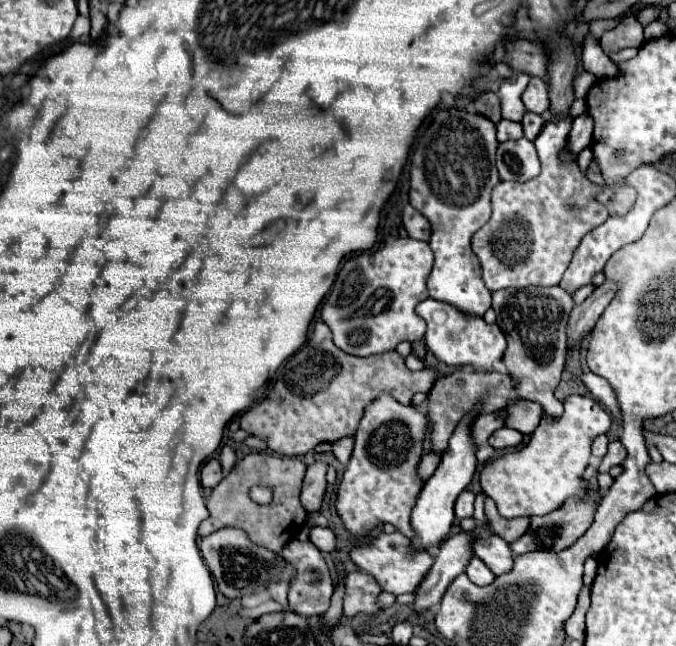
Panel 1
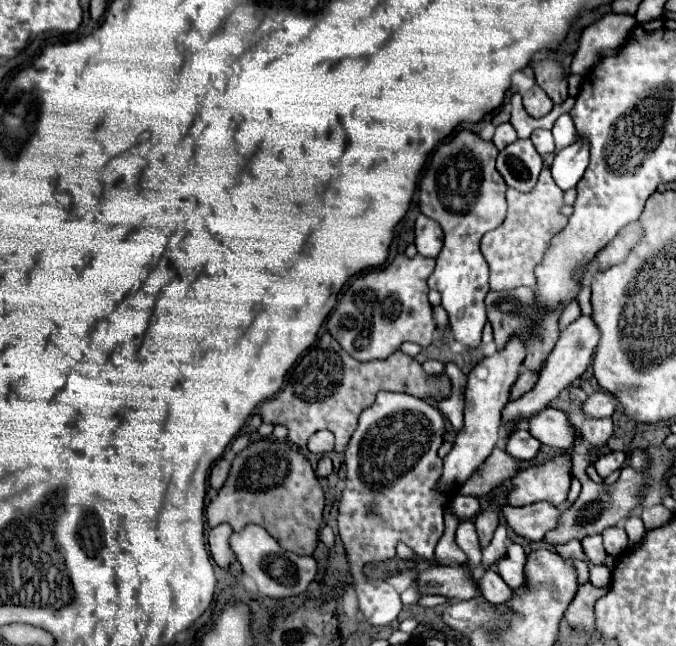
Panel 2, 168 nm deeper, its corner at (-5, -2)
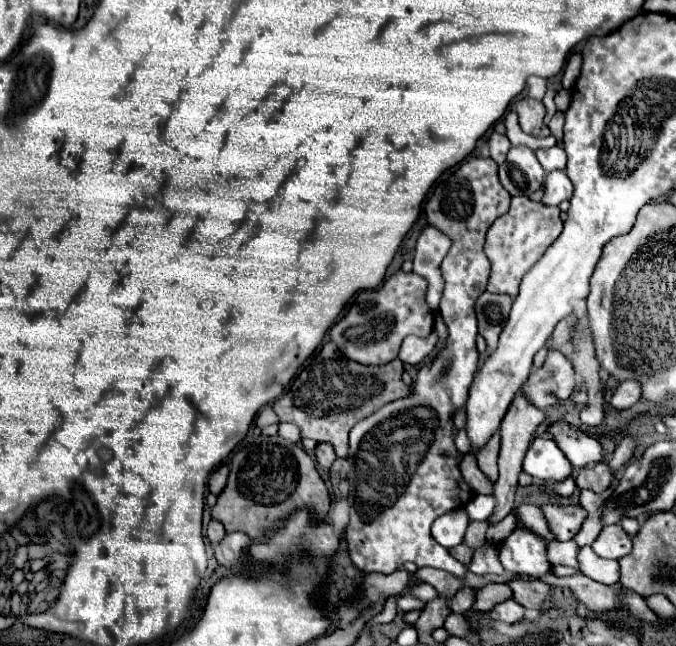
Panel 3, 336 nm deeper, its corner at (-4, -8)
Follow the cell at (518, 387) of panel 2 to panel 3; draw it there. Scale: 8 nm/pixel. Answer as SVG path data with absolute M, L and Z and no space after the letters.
M549 348L545 364L531 372L529 380L521 386L521 392L533 406L543 410L559 400L569 398L573 388L575 378L569 358L563 352Z

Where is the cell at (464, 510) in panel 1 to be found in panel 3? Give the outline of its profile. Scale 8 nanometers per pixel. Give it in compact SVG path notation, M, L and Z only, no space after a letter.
M459 508L459 510L451 510L443 516L439 516L435 522L433 522L433 528L431 528L431 534L433 538L445 546L445 548L455 548L463 542L463 534L465 534L465 528L469 524L469 516L465 512L465 508Z

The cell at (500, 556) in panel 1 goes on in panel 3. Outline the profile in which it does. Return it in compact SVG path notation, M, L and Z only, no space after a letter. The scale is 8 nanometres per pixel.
M515 576L507 586L513 590L513 598L525 608L539 608L551 592L545 582L531 576Z

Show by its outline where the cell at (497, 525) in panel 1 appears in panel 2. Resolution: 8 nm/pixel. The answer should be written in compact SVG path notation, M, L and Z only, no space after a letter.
M534 502L524 508L502 508L508 526L528 540L542 540L546 532L556 528L556 520L560 518L560 508L548 502Z

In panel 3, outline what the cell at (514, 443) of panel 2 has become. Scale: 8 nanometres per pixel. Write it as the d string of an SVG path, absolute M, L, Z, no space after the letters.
M545 436L533 438L523 460L523 472L541 482L561 482L571 474L565 454Z

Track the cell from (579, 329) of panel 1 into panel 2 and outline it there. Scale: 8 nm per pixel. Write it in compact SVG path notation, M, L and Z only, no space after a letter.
M580 316L578 320L574 320L574 322L560 334L560 338L558 338L554 350L550 352L550 356L548 356L548 360L546 360L546 364L544 364L544 368L542 368L542 372L540 372L540 380L536 382L536 386L534 386L528 394L524 394L522 398L510 402L510 404L504 408L504 412L502 412L502 422L506 424L506 422L514 420L516 416L528 420L534 412L544 410L544 408L548 406L548 402L554 400L554 398L560 394L560 390L564 390L566 386L570 386L574 380L578 380L578 378L584 374L584 370L588 368L590 358L592 358L592 354L594 354L594 348L596 348L596 344L598 344L598 338L600 338L600 332L598 332L598 328L596 328L596 324L594 324L594 320L592 320L590 316Z

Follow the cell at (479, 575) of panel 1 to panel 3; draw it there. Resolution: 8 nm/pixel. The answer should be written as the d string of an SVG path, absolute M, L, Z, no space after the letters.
M507 598L505 602L499 602L489 618L493 620L501 620L501 622L507 622L507 624L515 624L515 622L521 622L525 618L525 608L521 604L517 604L513 598Z

